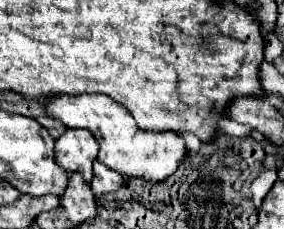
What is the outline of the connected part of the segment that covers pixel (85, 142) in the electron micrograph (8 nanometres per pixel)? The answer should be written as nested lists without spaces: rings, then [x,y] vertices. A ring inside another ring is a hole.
[[[67,129],[55,141],[55,163],[67,173],[77,171],[89,183],[93,179],[93,161],[97,159],[99,145],[87,129]]]

